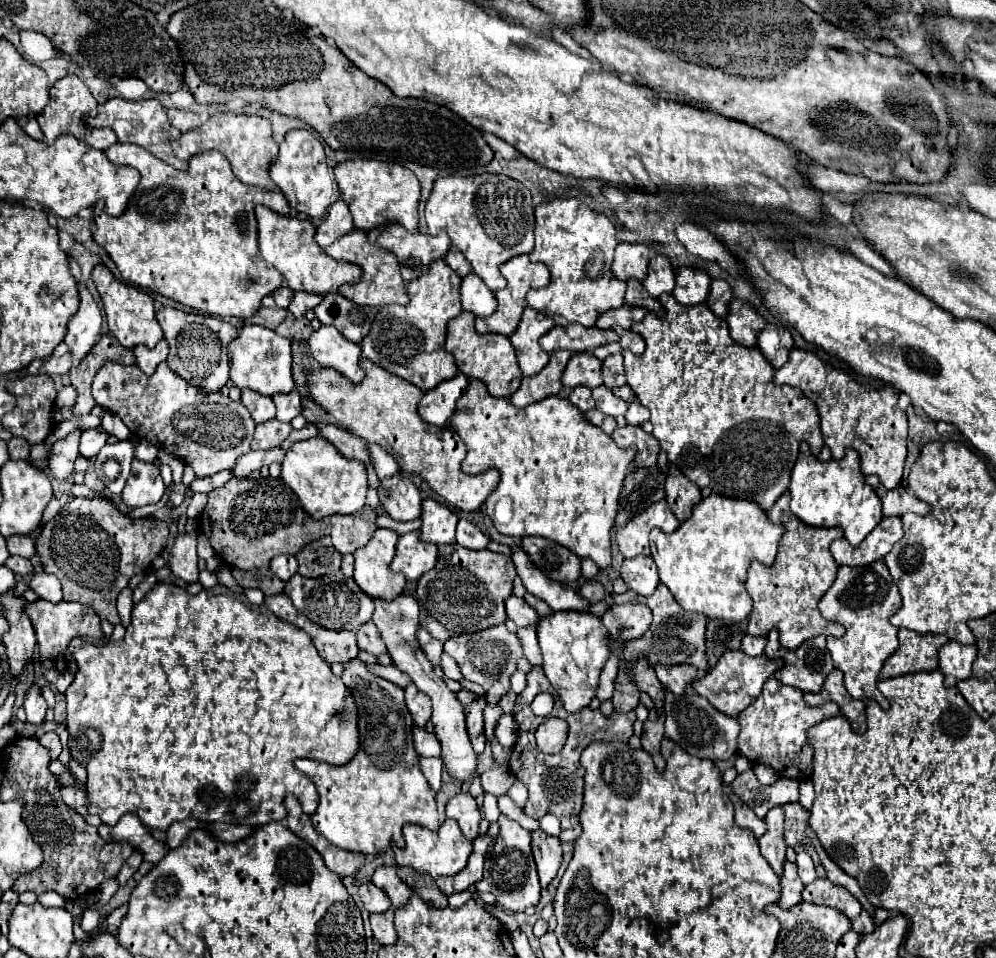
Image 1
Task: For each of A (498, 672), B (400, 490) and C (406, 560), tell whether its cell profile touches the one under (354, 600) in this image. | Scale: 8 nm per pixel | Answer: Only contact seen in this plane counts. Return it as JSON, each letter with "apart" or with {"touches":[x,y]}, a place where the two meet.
{"A":"apart","B":"apart","C":"apart"}

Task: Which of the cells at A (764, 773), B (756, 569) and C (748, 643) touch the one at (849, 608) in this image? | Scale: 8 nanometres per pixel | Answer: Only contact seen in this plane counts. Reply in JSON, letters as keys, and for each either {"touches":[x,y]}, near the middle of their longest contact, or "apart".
{"A":"apart","B":{"touches":[827,618]},"C":"apart"}

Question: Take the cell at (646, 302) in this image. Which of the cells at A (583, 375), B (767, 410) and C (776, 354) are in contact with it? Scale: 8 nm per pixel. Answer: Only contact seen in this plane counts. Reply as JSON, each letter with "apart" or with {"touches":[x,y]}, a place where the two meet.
{"A":"apart","B":{"touches":[656,313]},"C":"apart"}

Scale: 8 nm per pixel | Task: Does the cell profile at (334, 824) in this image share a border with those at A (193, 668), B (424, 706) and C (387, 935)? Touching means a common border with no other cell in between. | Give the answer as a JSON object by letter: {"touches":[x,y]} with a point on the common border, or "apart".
{"A":{"touches":[324,761]},"B":{"touches":[407,707]},"C":"apart"}

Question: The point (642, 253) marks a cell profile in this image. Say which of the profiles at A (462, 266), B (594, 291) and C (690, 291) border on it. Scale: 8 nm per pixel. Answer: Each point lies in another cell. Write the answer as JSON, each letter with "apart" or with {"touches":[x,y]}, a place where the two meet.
{"A":"apart","B":{"touches":[611,264]},"C":"apart"}

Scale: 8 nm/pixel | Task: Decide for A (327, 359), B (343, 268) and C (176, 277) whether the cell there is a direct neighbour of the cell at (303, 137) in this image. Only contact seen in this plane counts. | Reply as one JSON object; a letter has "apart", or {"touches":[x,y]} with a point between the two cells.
{"A":"apart","B":{"touches":[307,217]},"C":{"touches":[285,197]}}

